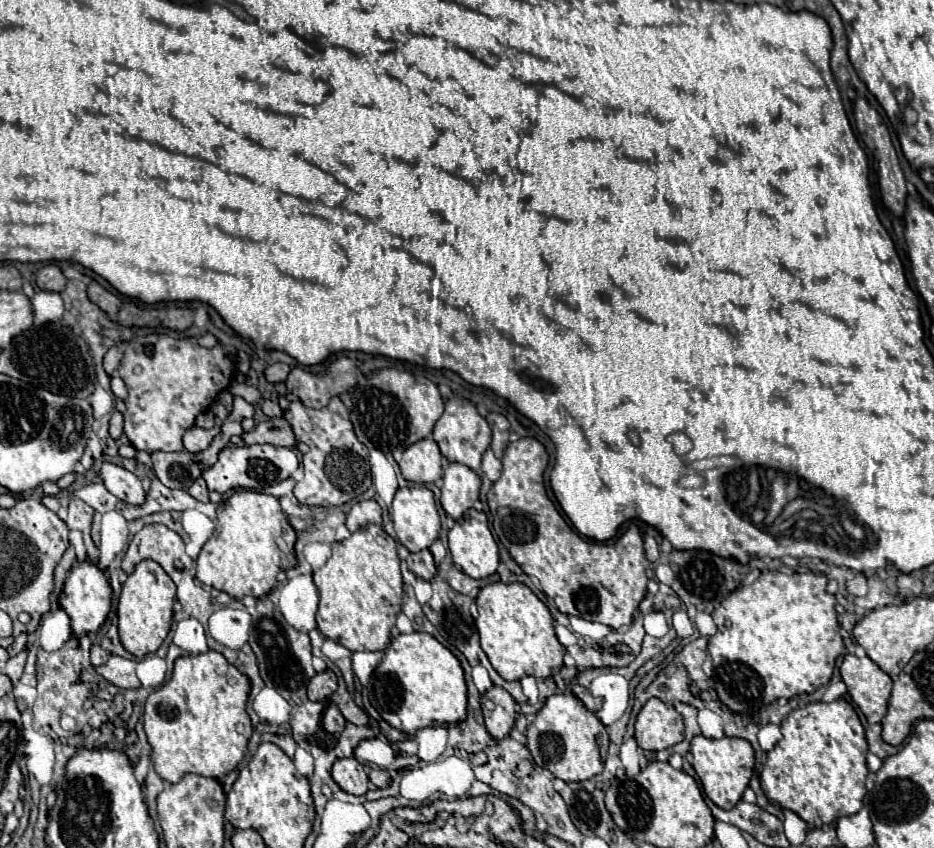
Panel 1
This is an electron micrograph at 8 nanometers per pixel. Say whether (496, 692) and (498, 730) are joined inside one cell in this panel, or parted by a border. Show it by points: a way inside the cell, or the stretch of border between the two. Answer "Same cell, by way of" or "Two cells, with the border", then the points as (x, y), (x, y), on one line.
Same cell, by way of (510, 710), (499, 730)

